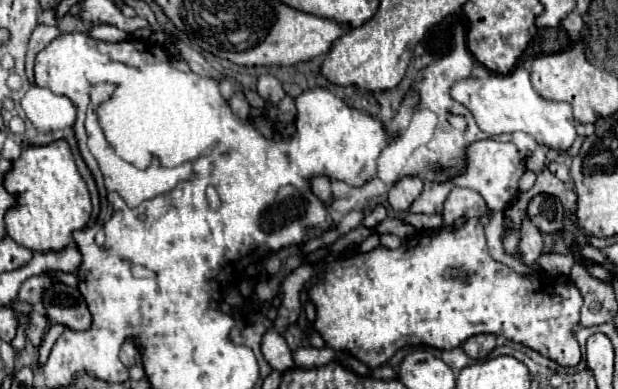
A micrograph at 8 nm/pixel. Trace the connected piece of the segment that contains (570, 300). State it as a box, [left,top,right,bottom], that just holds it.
[308,188,584,368]

